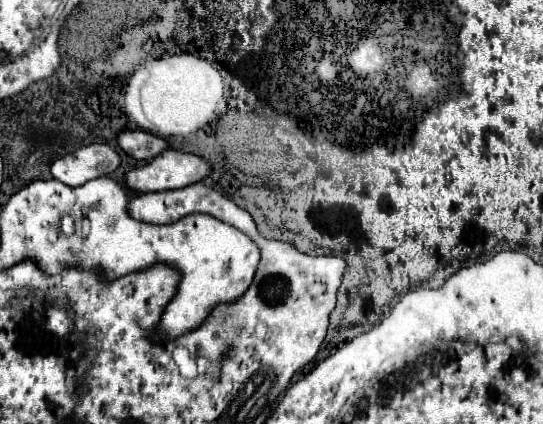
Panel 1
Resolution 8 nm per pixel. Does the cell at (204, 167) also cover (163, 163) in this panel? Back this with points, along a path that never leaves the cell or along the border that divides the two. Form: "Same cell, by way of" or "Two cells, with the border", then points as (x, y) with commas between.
Same cell, by way of (184, 172)

